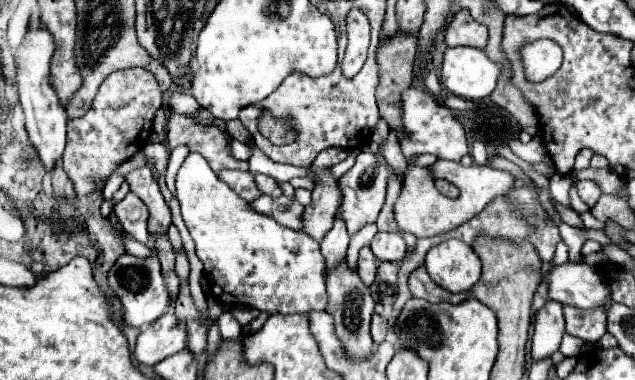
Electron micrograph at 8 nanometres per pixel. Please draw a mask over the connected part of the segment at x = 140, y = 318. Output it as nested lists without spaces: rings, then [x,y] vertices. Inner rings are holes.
[[[129,254],[119,256],[109,272],[109,288],[117,294],[121,302],[123,322],[127,326],[143,328],[153,320],[157,320],[161,314],[165,314],[169,308],[169,294],[161,278],[161,266],[157,256],[149,256],[149,258],[135,258]]]

